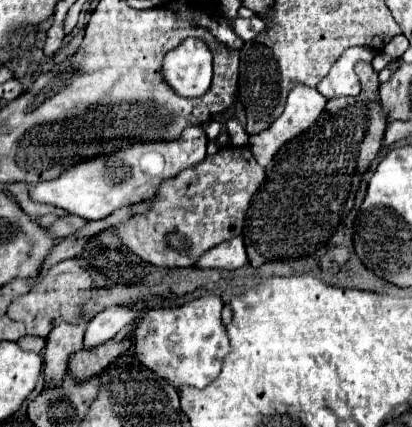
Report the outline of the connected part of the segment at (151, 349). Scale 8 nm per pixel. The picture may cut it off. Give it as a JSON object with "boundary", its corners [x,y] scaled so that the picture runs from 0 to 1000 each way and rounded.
{"boundary":[[[495,693],[432,721],[354,726],[345,754],[335,745],[320,768],[325,834],[422,909],[500,909],[529,885],[544,834],[558,824],[558,796],[534,745],[539,717],[544,712],[529,693]]]}

